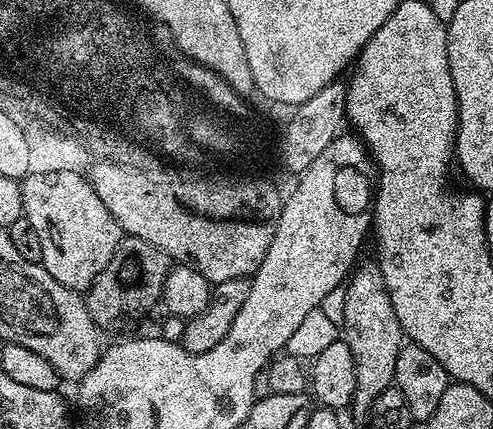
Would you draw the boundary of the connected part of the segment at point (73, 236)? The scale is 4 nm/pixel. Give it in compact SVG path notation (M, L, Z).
M64 168L60 172L32 172L23 177L23 214L37 230L41 241L43 269L61 286L74 292L86 293L91 283L109 266L115 251L121 246L125 233L109 214L105 202L97 198L90 179L81 173Z

